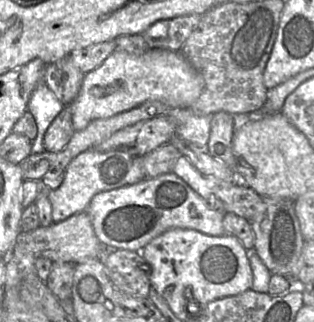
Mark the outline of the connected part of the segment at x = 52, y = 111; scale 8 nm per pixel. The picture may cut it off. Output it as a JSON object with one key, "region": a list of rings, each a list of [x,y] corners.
{"region":[[[41,82],[34,89],[28,101],[27,111],[30,112],[37,124],[37,136],[32,142],[32,154],[40,154],[44,151],[44,135],[53,120],[65,108],[55,94]]]}

